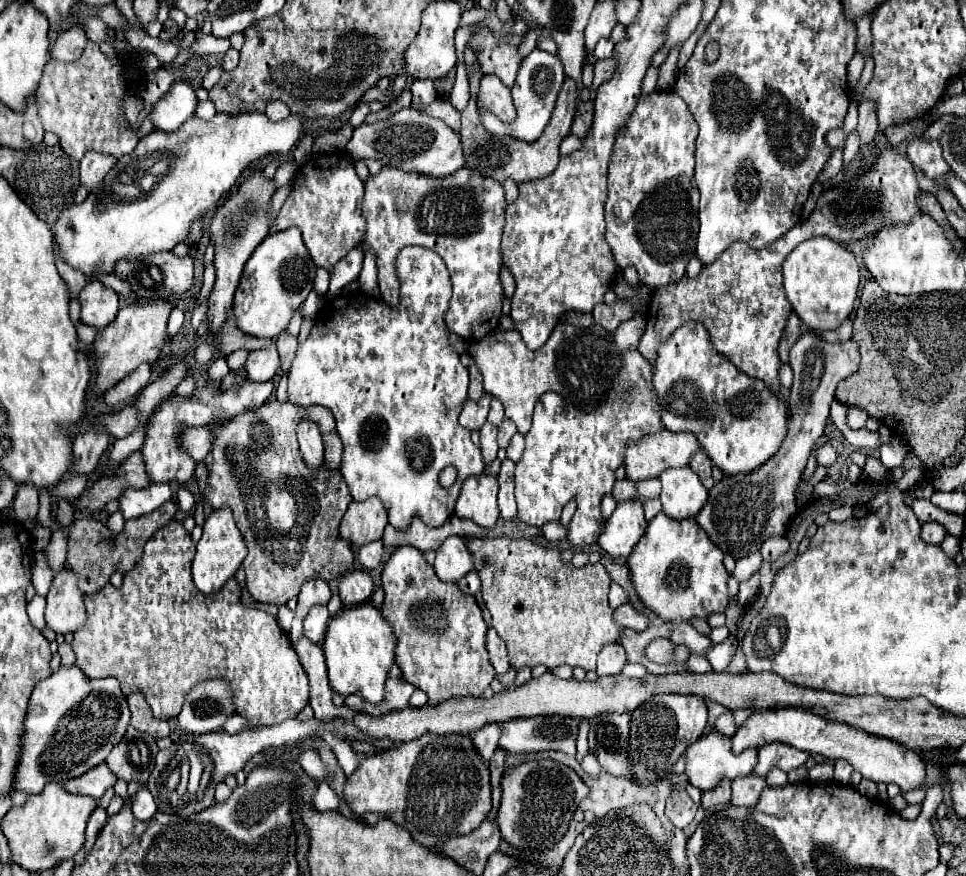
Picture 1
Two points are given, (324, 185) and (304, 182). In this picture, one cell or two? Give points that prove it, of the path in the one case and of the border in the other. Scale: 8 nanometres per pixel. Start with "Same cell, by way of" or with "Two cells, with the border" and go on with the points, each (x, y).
Same cell, by way of (314, 187)

